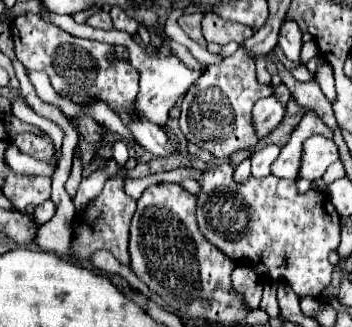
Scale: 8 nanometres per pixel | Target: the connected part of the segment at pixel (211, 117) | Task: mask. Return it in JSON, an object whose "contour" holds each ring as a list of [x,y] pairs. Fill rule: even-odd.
{"contour":[[[239,48],[233,56],[223,58],[221,64],[207,66],[207,72],[187,90],[181,106],[179,126],[183,136],[211,152],[215,158],[227,158],[235,150],[255,146],[255,128],[251,124],[251,108],[259,98],[271,96],[273,86],[263,86],[255,76],[255,62],[247,60],[247,52]],[[225,102],[235,116],[225,116]]]}

